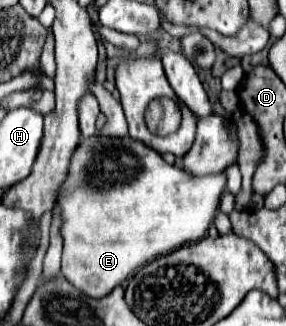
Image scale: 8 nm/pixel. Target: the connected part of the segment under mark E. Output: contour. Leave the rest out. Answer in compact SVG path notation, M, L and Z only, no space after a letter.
M90 137L82 139L76 149L66 183L60 189L62 207L62 273L64 277L92 299L102 299L116 285L130 279L142 265L162 257L184 243L202 239L214 223L220 197L226 191L226 175L194 177L180 165L166 163L154 149L130 137Z

